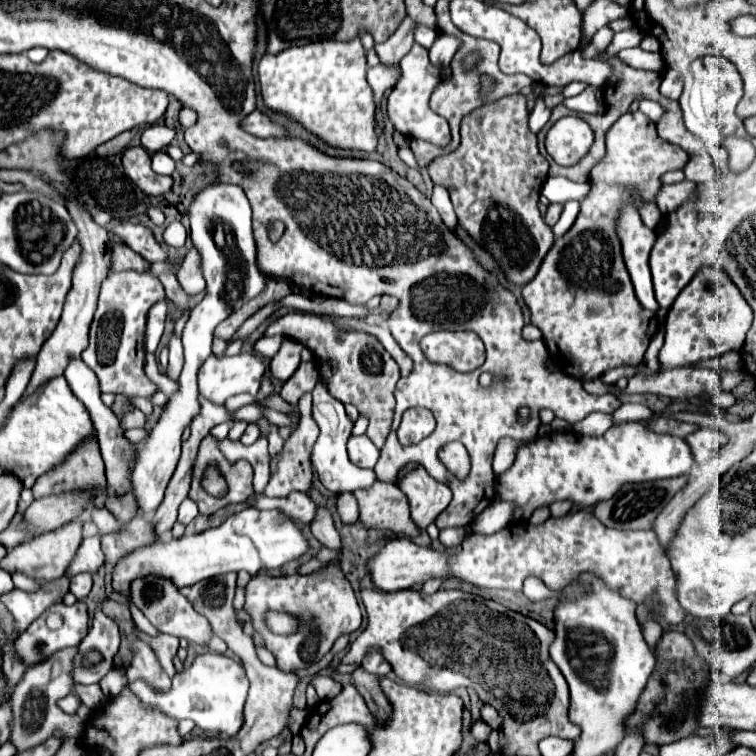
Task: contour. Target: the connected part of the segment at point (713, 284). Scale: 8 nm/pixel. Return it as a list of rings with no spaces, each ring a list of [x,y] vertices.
[[[706,265],[682,289],[664,321],[664,345],[658,353],[662,369],[692,367],[696,363],[720,357],[744,345],[744,337],[752,325],[752,311],[738,287],[718,267]]]

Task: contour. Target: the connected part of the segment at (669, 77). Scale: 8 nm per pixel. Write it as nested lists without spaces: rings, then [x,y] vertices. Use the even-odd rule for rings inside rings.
[[[668,69],[664,75],[662,75],[662,85],[660,85],[660,93],[668,99],[674,99],[678,101],[680,93],[682,93],[682,77],[676,69]]]

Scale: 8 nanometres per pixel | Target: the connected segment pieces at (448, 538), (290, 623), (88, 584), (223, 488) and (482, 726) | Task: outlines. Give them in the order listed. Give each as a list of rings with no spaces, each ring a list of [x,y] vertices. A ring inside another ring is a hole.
[[[448,527],[439,533],[439,540],[444,547],[456,547],[470,533],[470,527]]]
[[[268,613],[266,619],[268,619],[268,627],[274,633],[286,635],[286,633],[292,633],[296,629],[296,623],[294,623],[294,619],[290,615],[284,615],[284,613]]]
[[[80,573],[70,579],[70,593],[76,595],[76,599],[84,599],[92,589],[92,575]]]
[[[210,463],[204,477],[202,477],[202,489],[214,497],[222,497],[228,491],[228,483],[216,463]]]
[[[482,720],[476,721],[470,727],[470,734],[480,742],[486,742],[489,738],[491,731],[491,727],[484,723]]]

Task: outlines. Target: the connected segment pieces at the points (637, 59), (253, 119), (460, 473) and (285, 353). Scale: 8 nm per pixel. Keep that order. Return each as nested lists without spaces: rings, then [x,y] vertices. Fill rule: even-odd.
[[[640,47],[622,49],[622,51],[618,53],[618,59],[620,59],[622,63],[634,67],[634,69],[650,69],[650,71],[656,71],[656,73],[662,73],[662,71],[664,71],[662,59],[660,59],[660,57],[656,59],[654,53],[646,53],[646,51],[642,51]]]
[[[252,111],[246,119],[242,119],[242,129],[256,137],[286,137],[286,131],[274,125],[264,113]]]
[[[448,443],[448,445],[444,445],[438,456],[442,465],[452,475],[456,475],[458,479],[468,475],[468,471],[470,471],[470,457],[468,457],[468,451],[466,451],[466,447],[462,443]]]
[[[284,337],[280,351],[270,359],[270,373],[280,381],[288,381],[300,365],[300,351],[304,347],[294,339]]]

